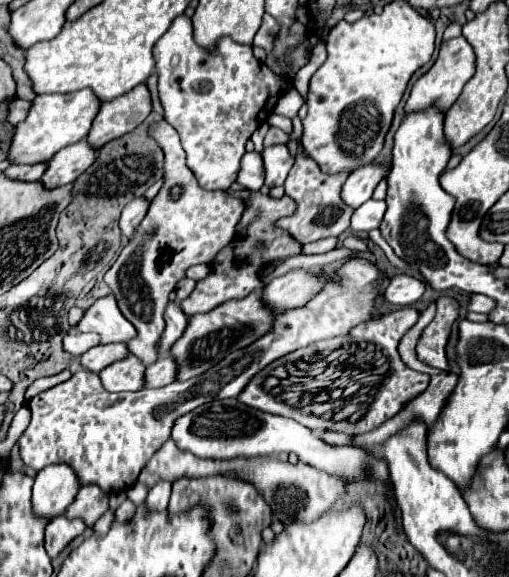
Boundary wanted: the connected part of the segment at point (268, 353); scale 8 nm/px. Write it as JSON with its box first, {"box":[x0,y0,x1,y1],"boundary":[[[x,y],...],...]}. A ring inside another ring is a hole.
{"box":[19,258,383,494],"boundary":[[[353,258],[337,270],[337,278],[339,282],[327,280],[325,288],[303,308],[279,314],[269,334],[243,350],[231,352],[193,380],[179,380],[157,390],[109,394],[97,374],[81,370],[67,382],[37,394],[29,400],[31,424],[19,438],[23,462],[33,470],[65,462],[75,470],[81,484],[97,484],[109,494],[129,490],[147,460],[169,440],[173,422],[179,416],[217,398],[235,398],[259,370],[279,356],[317,340],[345,336],[353,326],[375,314],[377,288],[383,278],[375,264]]]}

